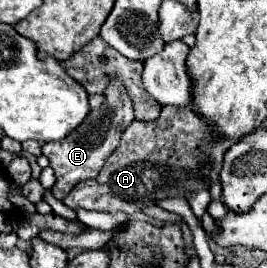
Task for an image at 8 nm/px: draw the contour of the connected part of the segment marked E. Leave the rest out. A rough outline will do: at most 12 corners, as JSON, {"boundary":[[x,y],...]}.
{"boundary":[[120,78],[104,102],[64,140],[42,154],[62,200],[78,182],[98,176],[116,150],[134,108]]}

